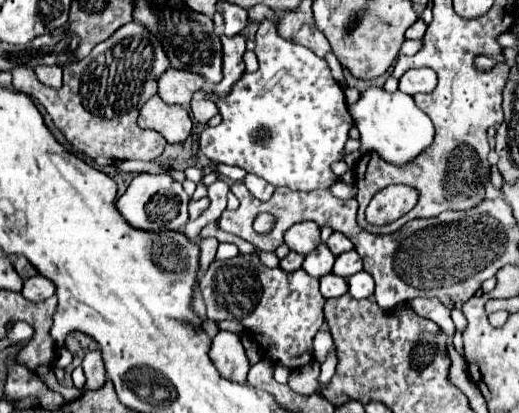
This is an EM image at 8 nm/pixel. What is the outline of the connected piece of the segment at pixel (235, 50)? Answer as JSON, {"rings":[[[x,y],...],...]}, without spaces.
{"rings":[[[237,34],[237,36],[221,36],[221,44],[223,44],[223,80],[215,86],[217,94],[227,94],[227,90],[231,90],[233,82],[237,82],[241,78],[241,74],[245,72],[245,62],[243,62],[243,54],[245,54],[245,36]]]}

